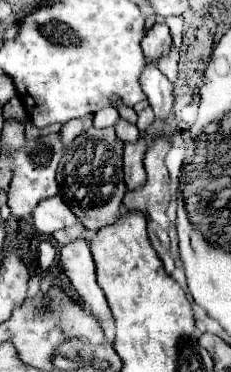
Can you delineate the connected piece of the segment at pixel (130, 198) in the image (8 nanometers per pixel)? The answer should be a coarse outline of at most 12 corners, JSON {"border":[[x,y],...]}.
{"border":[[156,138],[144,156],[148,182],[122,204],[148,220],[148,236],[168,274],[174,272],[166,208],[164,158],[170,142]]}

